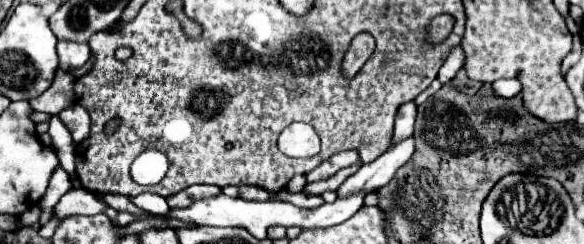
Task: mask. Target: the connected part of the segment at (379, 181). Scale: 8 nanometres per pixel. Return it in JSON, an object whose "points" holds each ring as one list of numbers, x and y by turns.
{"points":[[406,138,400,144,388,148,382,156,378,156,372,164,362,164,356,174,352,174,338,190,338,198,348,198,356,192,376,192,386,186,396,170,410,160,414,154,414,138]]}

